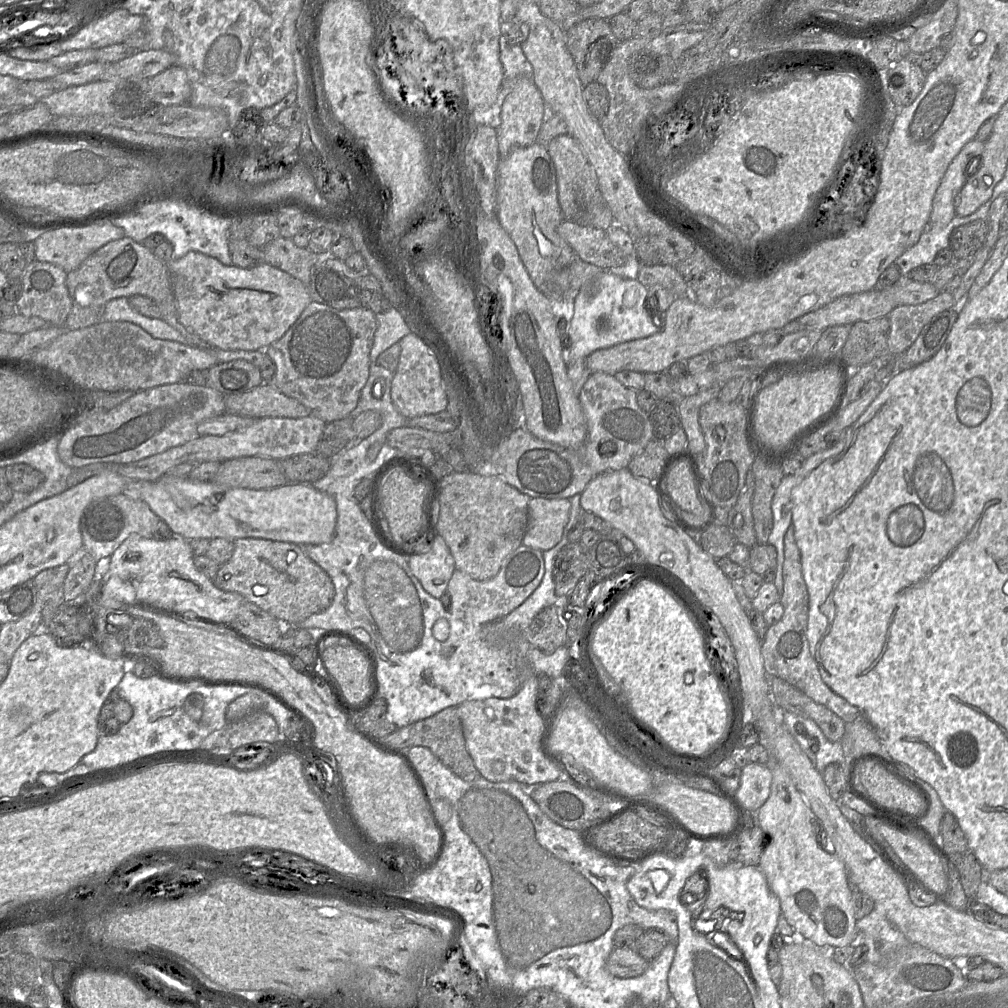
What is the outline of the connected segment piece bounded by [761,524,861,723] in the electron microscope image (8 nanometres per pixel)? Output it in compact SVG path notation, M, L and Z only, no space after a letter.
M792 524L784 536L783 593L780 596L780 603L784 608L783 616L776 624L768 627L761 643L761 653L767 675L787 681L815 702L823 704L833 711L845 723L860 718L858 708L833 692L823 681L817 663L811 654L807 639L809 595L802 574L800 550L795 540Z

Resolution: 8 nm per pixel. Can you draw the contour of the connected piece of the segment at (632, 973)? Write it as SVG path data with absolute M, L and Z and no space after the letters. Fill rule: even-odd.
M615 946L607 959L606 968L615 977L633 978L641 975L648 964L649 961L636 950Z

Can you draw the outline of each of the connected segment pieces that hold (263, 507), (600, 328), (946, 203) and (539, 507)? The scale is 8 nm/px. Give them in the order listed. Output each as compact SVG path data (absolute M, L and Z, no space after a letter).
M164 475L155 481L129 480L123 492L125 495L144 501L151 510L164 521L174 536L187 540L196 538L261 538L290 542L298 545L329 543L335 534L337 509L334 498L313 487L312 484L287 483L272 488L254 490L248 488L228 488L212 481L201 482L189 478Z
M610 271L601 272L595 279L585 283L574 299L573 315L569 322L569 343L566 347L567 374L577 396L586 383L591 371L586 365L586 358L598 349L608 348L623 342L646 338L661 331L665 323L664 312L651 312L647 307L648 288L638 279L627 279Z
M973 139L950 163L933 199L929 227L943 227L956 216L959 193L968 176L978 171L984 147L985 142Z
M532 498L528 503L528 524L522 545L540 551L556 546L569 519L568 498Z

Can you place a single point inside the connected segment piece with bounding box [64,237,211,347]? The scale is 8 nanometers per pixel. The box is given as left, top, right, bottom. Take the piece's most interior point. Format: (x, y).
(122, 268)

